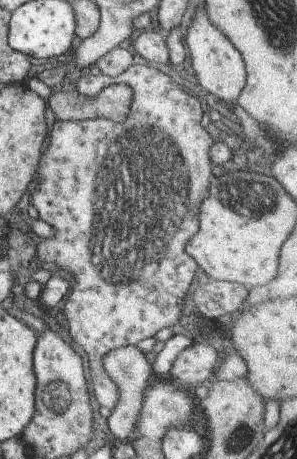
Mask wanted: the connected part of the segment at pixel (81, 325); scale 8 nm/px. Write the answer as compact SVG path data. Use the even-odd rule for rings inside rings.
M137 60L125 72L119 76L105 76L101 72L97 74L87 74L83 76L76 84L75 89L78 94L85 96L95 96L99 92L103 92L105 88L113 84L125 84L132 90L131 104L129 104L129 112L125 116L123 122L115 122L108 118L95 118L95 120L56 120L51 126L49 132L49 148L45 150L43 158L39 161L39 166L35 170L34 179L41 178L41 182L37 184L37 188L31 194L30 202L35 206L39 214L39 218L49 224L56 232L53 237L40 238L36 244L36 253L34 262L40 264L52 264L55 269L60 268L61 271L67 271L75 279L73 290L69 294L69 298L64 303L64 312L62 320L65 322L69 334L75 342L83 348L87 358L89 359L89 376L91 376L91 384L93 384L93 396L100 406L105 406L113 410L119 404L120 392L116 382L105 372L103 368L103 358L105 354L115 350L115 348L126 347L127 345L135 345L145 338L155 336L159 330L165 328L173 328L180 322L183 316L184 302L187 300L187 293L193 282L198 264L185 252L185 246L189 244L189 239L200 229L198 223L198 215L201 210L201 203L209 198L210 182L213 175L213 162L209 162L209 149L211 149L214 140L207 133L205 128L201 126L201 118L203 110L199 103L199 94L185 90L177 83L174 77L165 74L161 67L147 66L142 60Z

